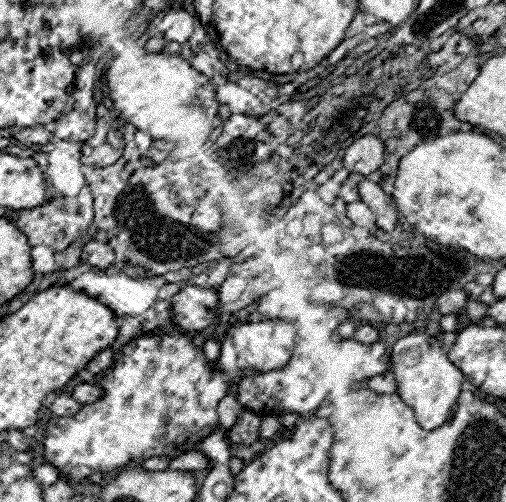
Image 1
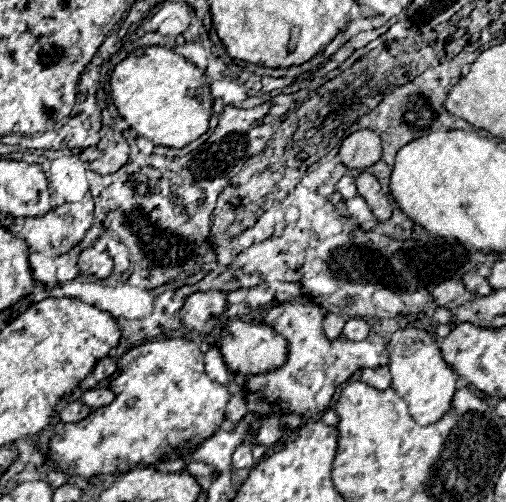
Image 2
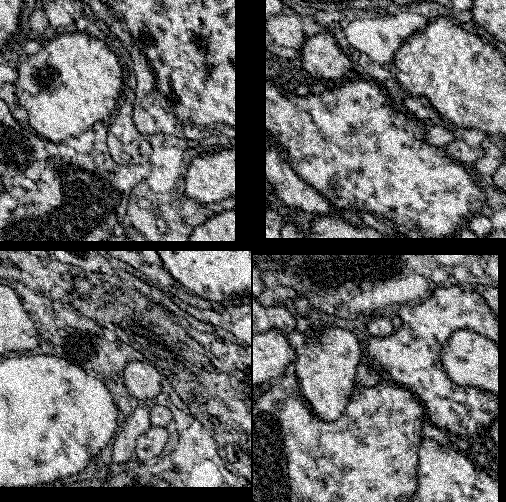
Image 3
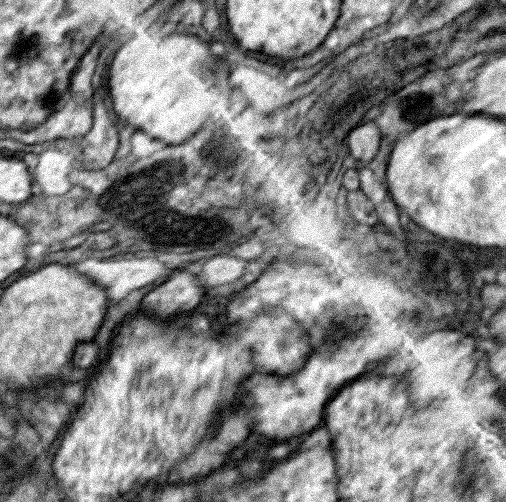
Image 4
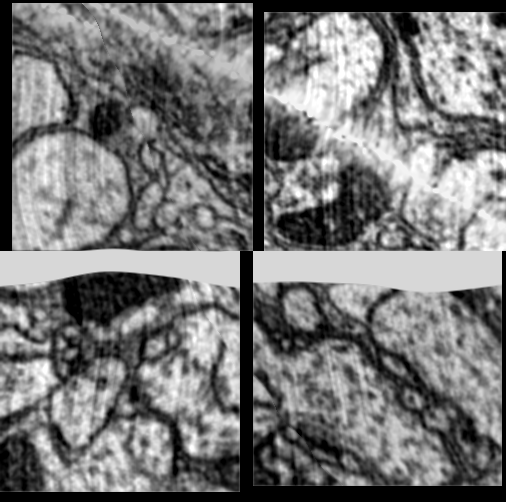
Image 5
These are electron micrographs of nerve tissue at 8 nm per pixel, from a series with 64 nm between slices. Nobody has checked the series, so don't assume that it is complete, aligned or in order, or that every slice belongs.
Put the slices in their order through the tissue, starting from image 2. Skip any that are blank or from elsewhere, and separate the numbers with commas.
2, 1, 5, 3, 4

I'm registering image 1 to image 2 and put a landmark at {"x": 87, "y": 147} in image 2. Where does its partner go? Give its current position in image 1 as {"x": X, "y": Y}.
{"x": 83, "y": 140}

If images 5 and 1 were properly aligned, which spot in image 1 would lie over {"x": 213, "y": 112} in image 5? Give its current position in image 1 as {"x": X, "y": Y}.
{"x": 293, "y": 145}

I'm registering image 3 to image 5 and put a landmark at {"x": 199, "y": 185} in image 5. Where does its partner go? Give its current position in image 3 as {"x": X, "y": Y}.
{"x": 206, "y": 443}

